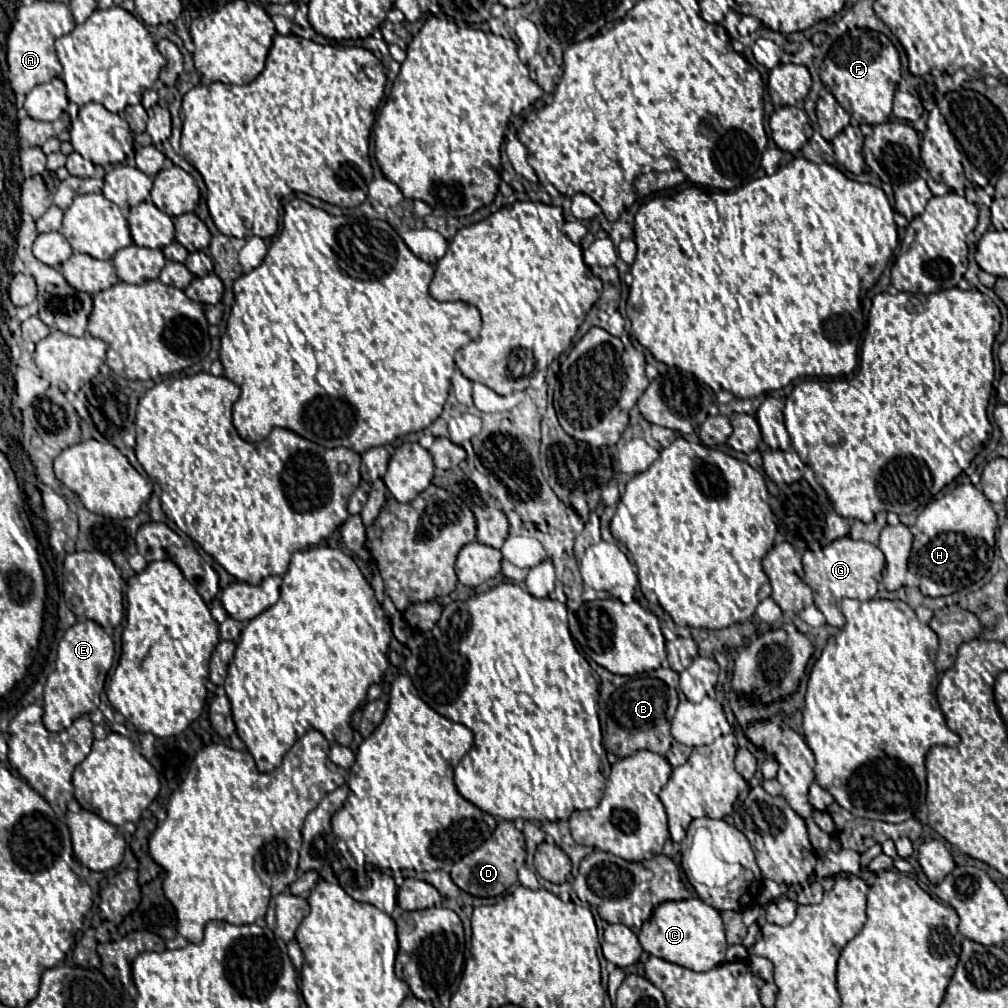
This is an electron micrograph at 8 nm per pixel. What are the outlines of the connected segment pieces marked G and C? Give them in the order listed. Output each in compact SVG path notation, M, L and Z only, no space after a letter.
M848 536L834 540L830 546L822 548L818 554L812 550L806 552L804 558L804 582L814 592L814 604L824 614L826 622L830 626L843 628L845 618L840 612L842 598L858 598L858 600L870 600L878 592L878 582L882 578L884 568L884 554L878 546L864 542L864 540L852 540Z
M700 898L668 900L658 904L652 916L642 924L638 940L648 954L696 972L706 972L722 964L728 948L720 912L702 902Z

